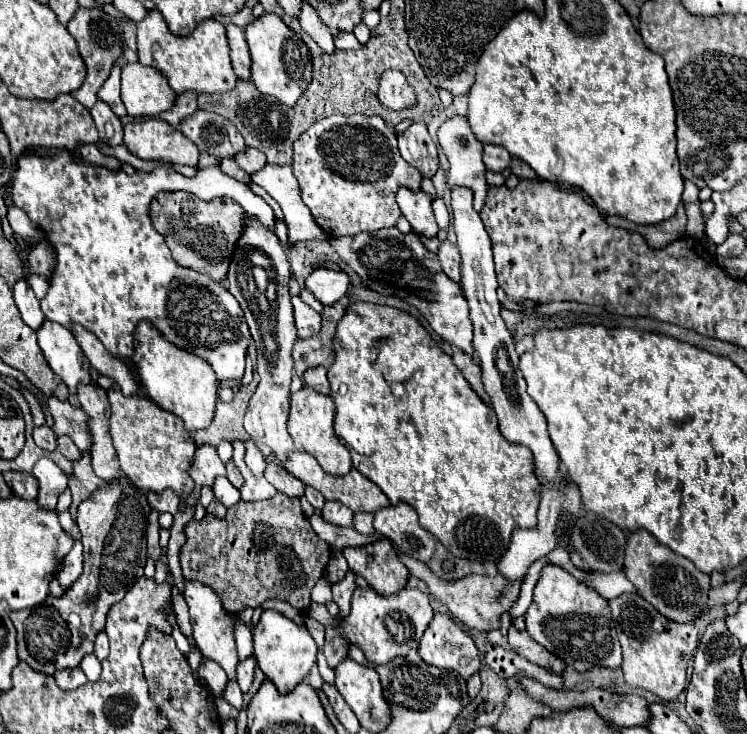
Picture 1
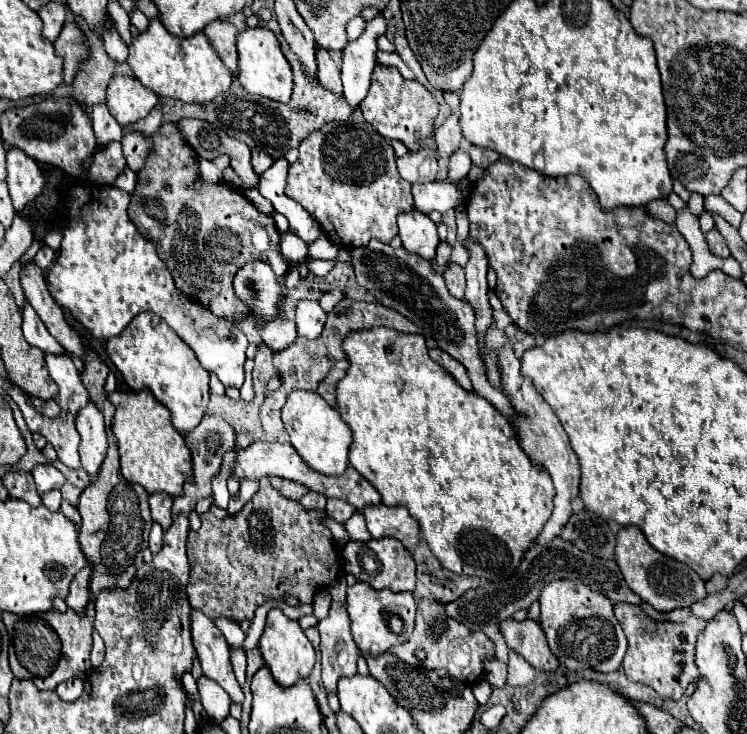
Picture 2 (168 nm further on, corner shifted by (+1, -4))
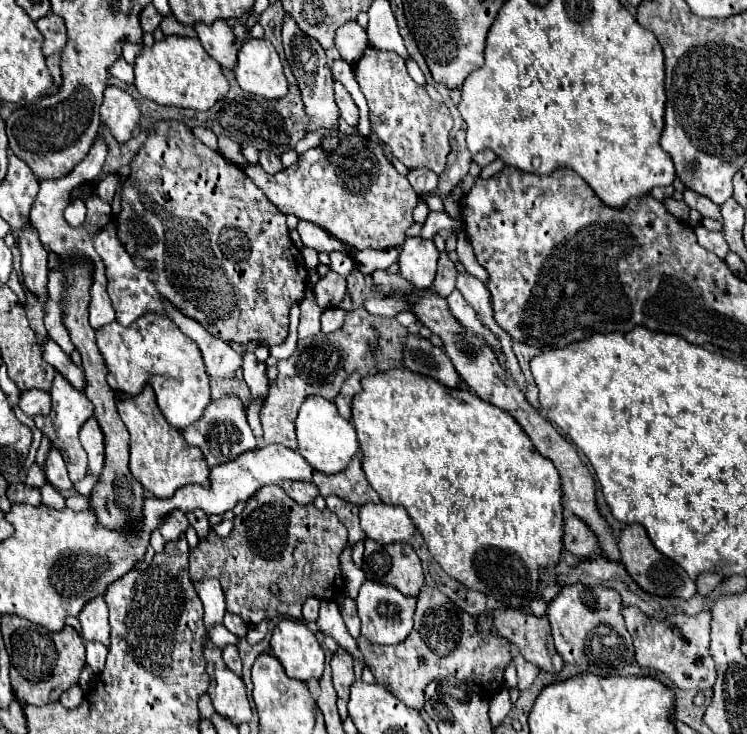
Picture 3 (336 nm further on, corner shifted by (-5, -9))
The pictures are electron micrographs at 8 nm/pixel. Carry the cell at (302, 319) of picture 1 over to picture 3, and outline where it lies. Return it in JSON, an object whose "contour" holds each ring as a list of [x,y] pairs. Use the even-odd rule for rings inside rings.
{"contour":[[[329,308],[329,310],[323,312],[321,322],[323,322],[321,330],[323,330],[325,334],[335,332],[335,330],[339,330],[339,328],[343,326],[343,322],[345,322],[345,310],[341,310],[341,308]]]}

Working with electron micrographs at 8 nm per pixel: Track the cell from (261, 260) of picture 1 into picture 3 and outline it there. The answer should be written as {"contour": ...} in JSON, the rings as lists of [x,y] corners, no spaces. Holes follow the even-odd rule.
{"contour":[[[303,299],[301,302],[298,338],[307,338],[307,336],[314,336],[314,331],[316,334],[321,331],[320,317],[323,309],[318,306],[315,299]]]}

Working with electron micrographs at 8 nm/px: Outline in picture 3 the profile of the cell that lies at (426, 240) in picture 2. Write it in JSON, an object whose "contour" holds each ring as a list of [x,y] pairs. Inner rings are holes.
{"contour":[[[419,236],[407,238],[401,244],[399,274],[417,290],[429,290],[435,280],[439,252],[431,240]]]}

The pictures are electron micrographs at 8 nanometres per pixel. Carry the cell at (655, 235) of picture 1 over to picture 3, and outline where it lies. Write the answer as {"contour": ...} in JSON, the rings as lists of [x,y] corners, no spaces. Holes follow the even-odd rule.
{"contour":[[[667,198],[667,200],[665,200],[665,206],[667,206],[667,210],[669,210],[675,218],[679,218],[679,220],[683,220],[683,222],[689,218],[689,206],[687,206],[683,200]]]}

